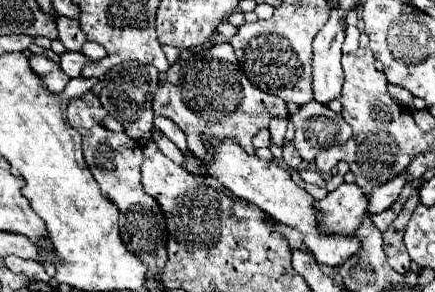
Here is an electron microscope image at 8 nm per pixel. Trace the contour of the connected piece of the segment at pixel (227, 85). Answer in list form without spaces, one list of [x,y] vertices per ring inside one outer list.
[[[221,43],[211,49],[181,51],[179,57],[185,57],[181,65],[175,63],[167,71],[159,73],[153,113],[167,117],[181,127],[181,131],[187,135],[187,145],[195,153],[195,157],[203,161],[213,161],[213,149],[225,139],[235,141],[247,153],[255,153],[251,145],[253,135],[259,129],[269,127],[271,119],[289,117],[289,109],[281,97],[263,93],[255,85],[251,85],[251,81],[237,65],[237,57],[229,43]]]

